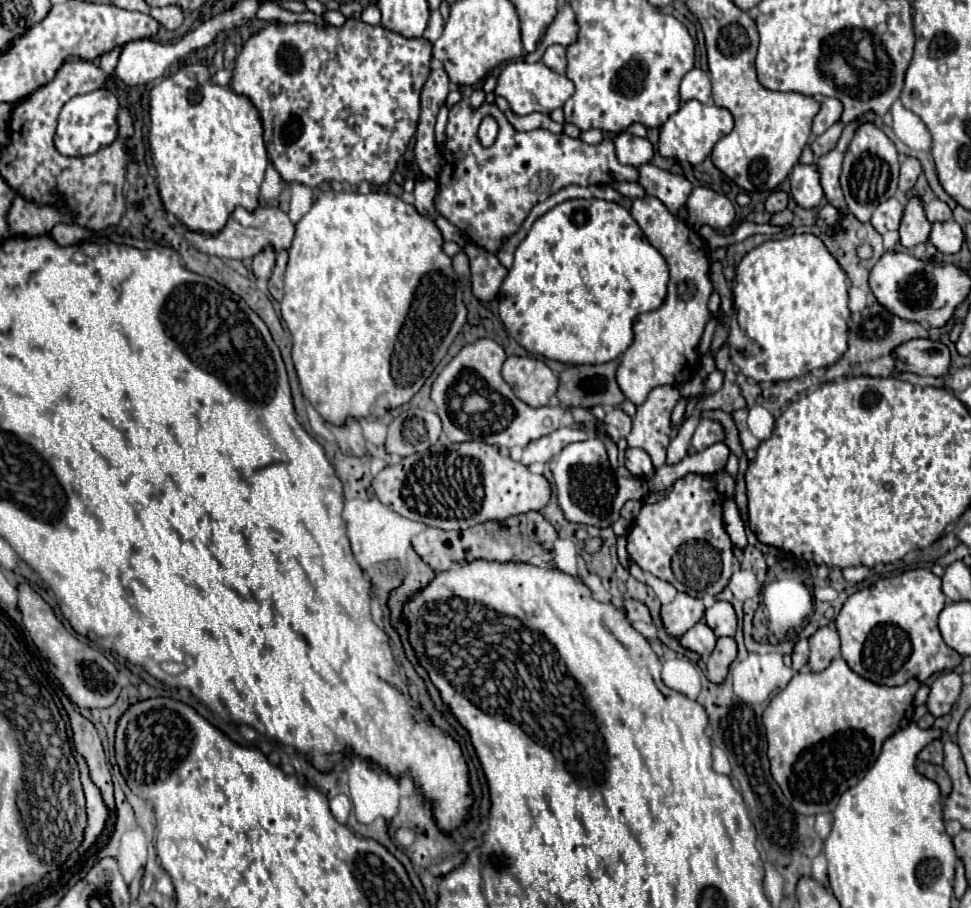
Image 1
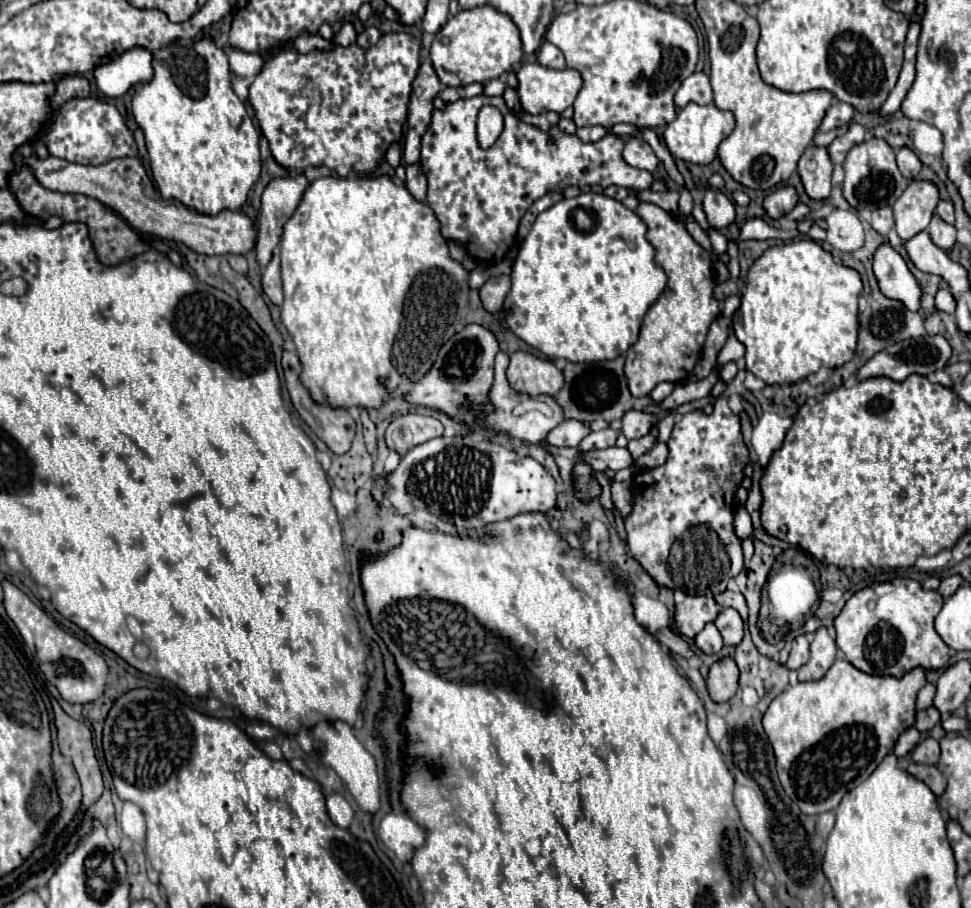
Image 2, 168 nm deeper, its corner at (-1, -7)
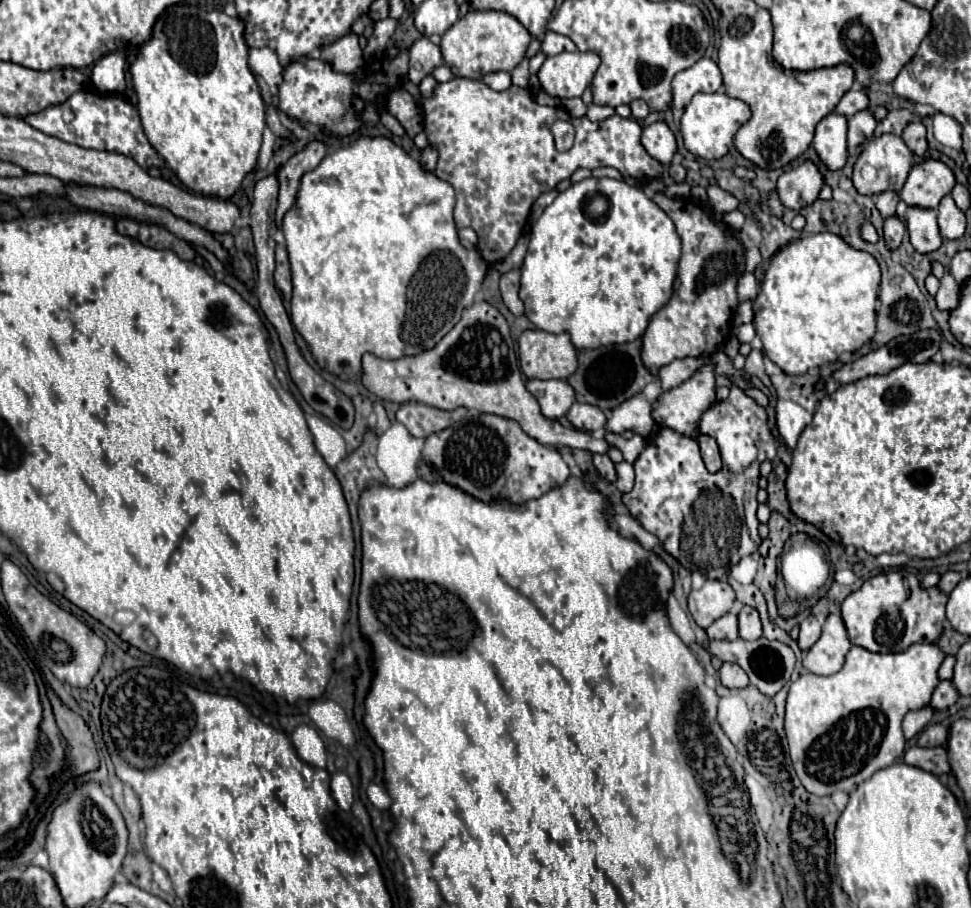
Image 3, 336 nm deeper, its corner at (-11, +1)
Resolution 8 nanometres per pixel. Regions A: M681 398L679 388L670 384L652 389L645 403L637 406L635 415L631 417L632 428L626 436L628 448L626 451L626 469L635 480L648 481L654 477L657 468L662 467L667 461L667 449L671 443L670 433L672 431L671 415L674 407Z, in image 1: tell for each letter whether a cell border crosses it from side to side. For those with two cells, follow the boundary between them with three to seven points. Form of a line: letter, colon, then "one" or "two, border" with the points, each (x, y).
A: two, border (628, 446), (641, 448), (649, 456), (656, 468)

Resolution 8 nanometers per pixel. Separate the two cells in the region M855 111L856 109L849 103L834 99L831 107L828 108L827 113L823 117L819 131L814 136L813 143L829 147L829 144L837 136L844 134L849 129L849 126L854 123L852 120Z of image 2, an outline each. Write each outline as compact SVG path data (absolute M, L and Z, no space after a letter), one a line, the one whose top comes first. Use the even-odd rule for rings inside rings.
M834 99L831 107L828 108L827 113L823 117L819 130L830 132L830 130L848 124L849 121L853 120L855 111L856 109L849 103Z
M849 121L848 124L837 127L834 130L830 130L830 132L823 132L819 130L814 136L813 143L815 143L815 145L829 147L829 144L831 144L837 136L844 134L844 132L848 130L849 126L853 123L853 121Z

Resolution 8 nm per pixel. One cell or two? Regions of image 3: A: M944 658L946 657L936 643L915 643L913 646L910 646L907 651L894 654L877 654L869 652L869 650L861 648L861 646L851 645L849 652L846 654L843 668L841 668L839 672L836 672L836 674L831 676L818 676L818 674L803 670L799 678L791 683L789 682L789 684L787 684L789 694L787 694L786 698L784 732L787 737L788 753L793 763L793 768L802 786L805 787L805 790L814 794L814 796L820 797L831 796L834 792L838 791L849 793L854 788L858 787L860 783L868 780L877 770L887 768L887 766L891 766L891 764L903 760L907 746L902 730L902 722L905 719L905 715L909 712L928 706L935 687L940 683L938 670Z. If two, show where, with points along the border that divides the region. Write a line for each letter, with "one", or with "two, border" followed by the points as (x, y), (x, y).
A: one

